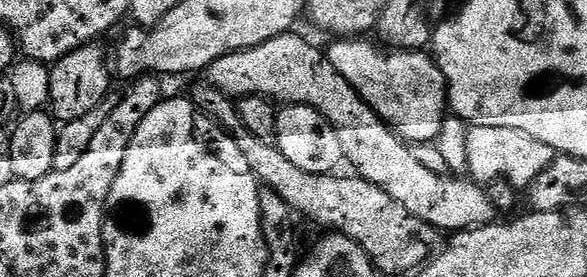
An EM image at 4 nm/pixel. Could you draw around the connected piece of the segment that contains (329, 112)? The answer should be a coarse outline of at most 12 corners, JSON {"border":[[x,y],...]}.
{"border":[[296,32],[208,66],[233,100],[314,108],[343,161],[441,232],[491,226],[468,176],[430,172]]}

